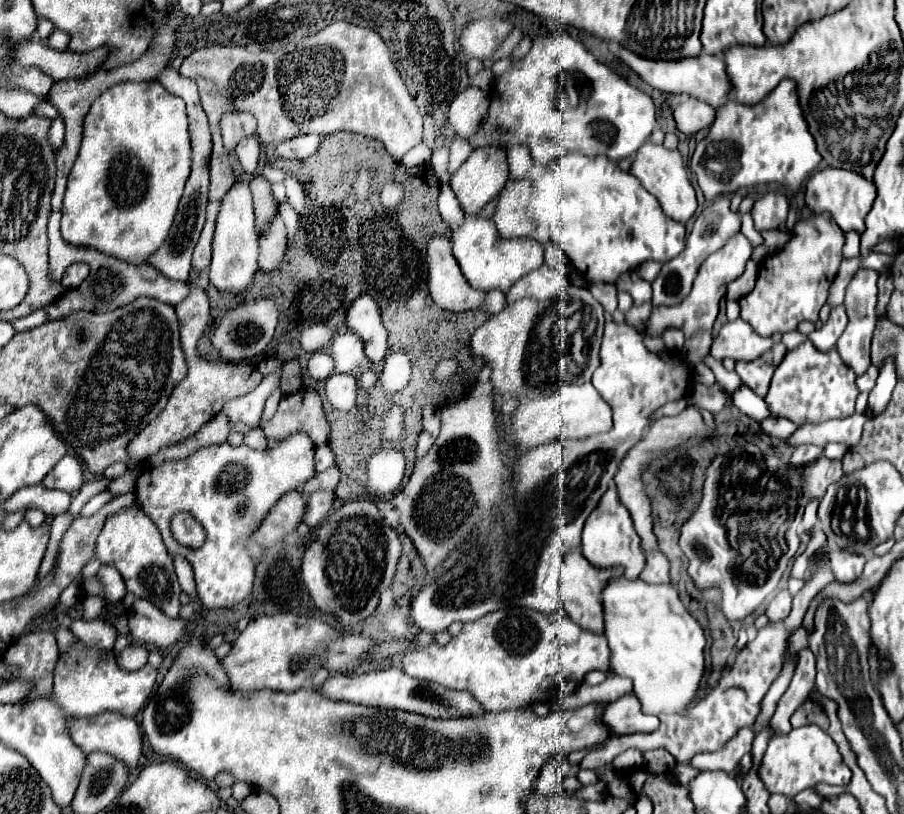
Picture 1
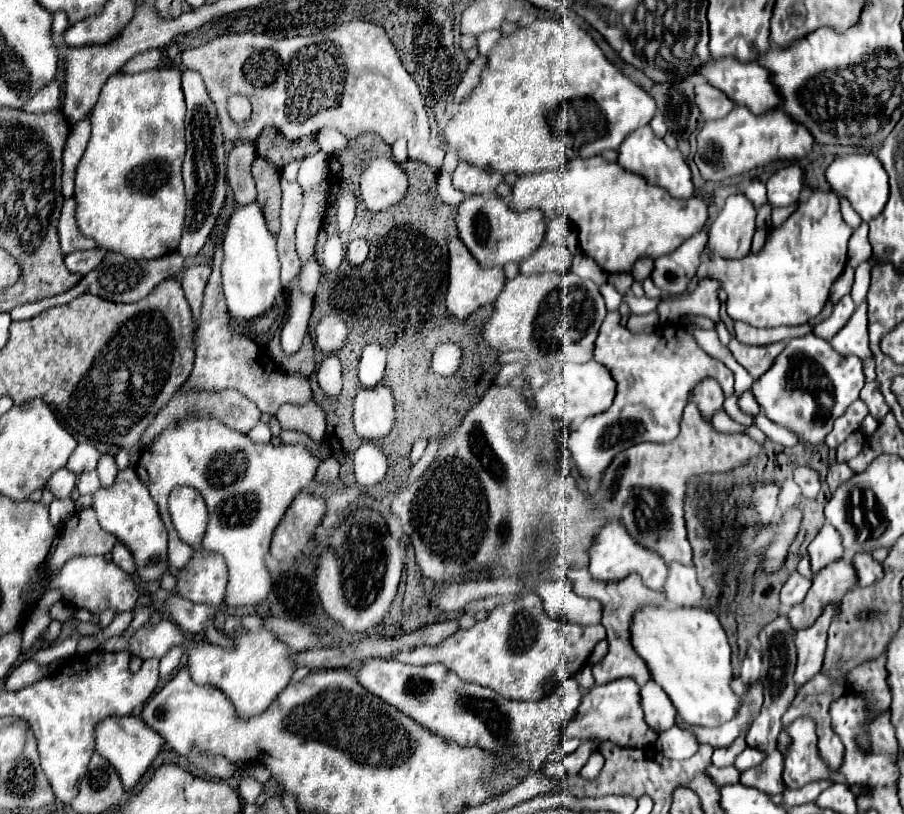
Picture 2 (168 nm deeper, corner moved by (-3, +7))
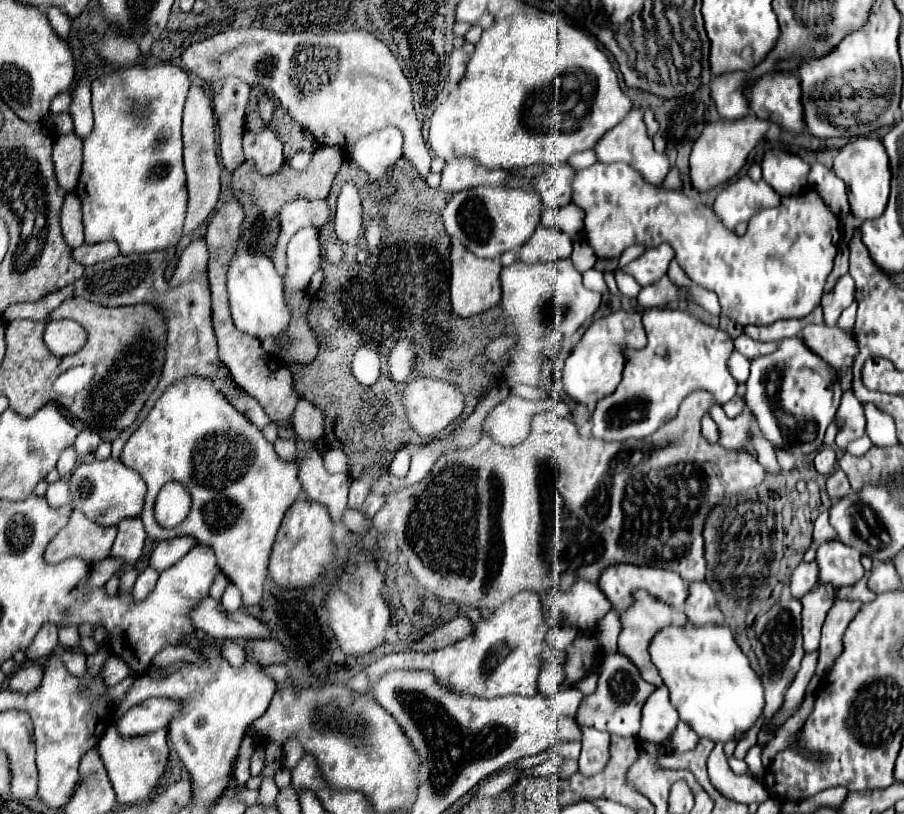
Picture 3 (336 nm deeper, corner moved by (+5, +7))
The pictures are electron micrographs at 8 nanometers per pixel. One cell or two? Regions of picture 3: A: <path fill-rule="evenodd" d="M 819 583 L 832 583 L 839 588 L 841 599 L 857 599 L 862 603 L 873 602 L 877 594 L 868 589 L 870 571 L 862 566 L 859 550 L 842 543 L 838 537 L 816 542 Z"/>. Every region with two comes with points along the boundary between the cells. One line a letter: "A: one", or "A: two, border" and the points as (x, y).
A: two, border (865, 572), (851, 585), (842, 586), (839, 589)

